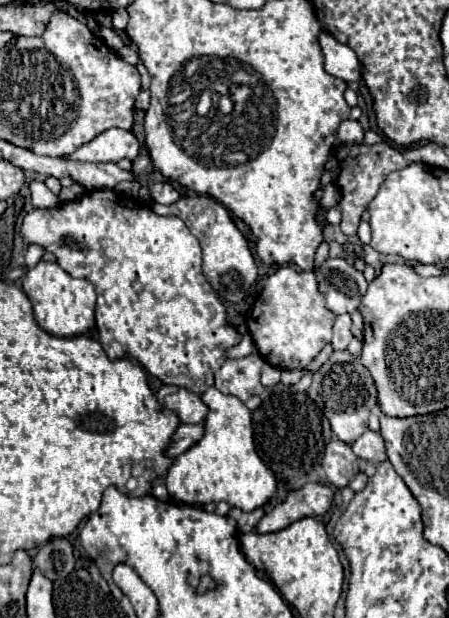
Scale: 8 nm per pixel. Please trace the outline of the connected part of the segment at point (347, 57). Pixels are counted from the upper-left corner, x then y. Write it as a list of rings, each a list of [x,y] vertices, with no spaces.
[[[322,31],[320,33],[320,47],[324,51],[324,59],[326,59],[326,71],[346,83],[358,81],[360,79],[360,61],[356,57],[356,53],[338,43],[330,33]]]

